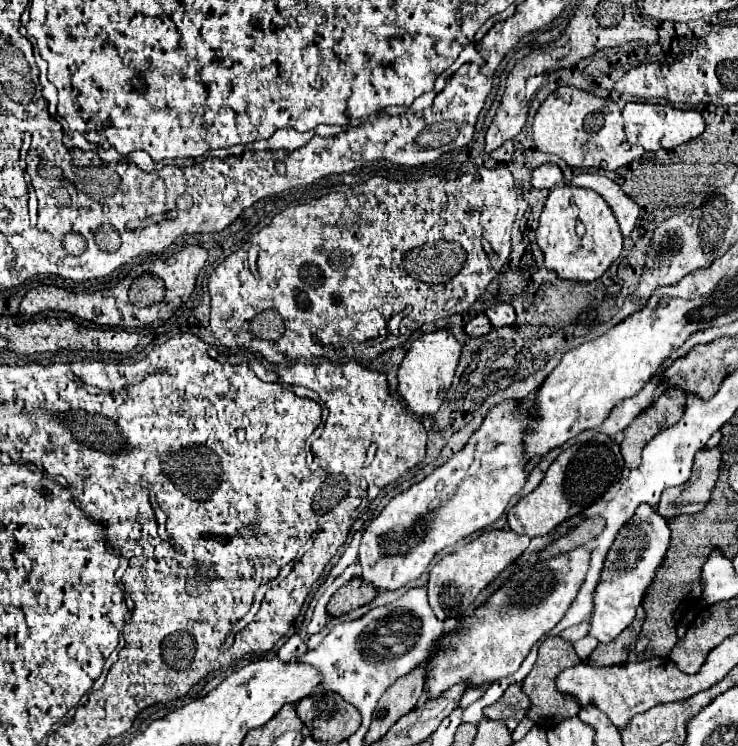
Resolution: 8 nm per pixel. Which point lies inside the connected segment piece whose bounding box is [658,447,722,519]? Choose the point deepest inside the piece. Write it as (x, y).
(692, 497)

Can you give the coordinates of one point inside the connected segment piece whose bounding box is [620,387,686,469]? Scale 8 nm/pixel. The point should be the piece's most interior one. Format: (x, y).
(668, 408)

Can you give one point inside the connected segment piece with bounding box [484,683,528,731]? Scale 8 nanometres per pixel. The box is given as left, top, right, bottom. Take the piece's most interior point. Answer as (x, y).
(508, 708)

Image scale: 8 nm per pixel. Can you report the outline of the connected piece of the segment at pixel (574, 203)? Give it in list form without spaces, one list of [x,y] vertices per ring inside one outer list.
[[[560,185],[560,187],[554,187],[546,199],[546,205],[542,209],[540,223],[536,229],[536,243],[538,243],[540,251],[544,253],[544,265],[548,269],[556,271],[560,279],[588,283],[588,281],[600,279],[604,275],[604,271],[616,261],[616,257],[622,251],[622,233],[618,229],[618,221],[616,221],[612,209],[598,193],[594,193],[590,189]]]

